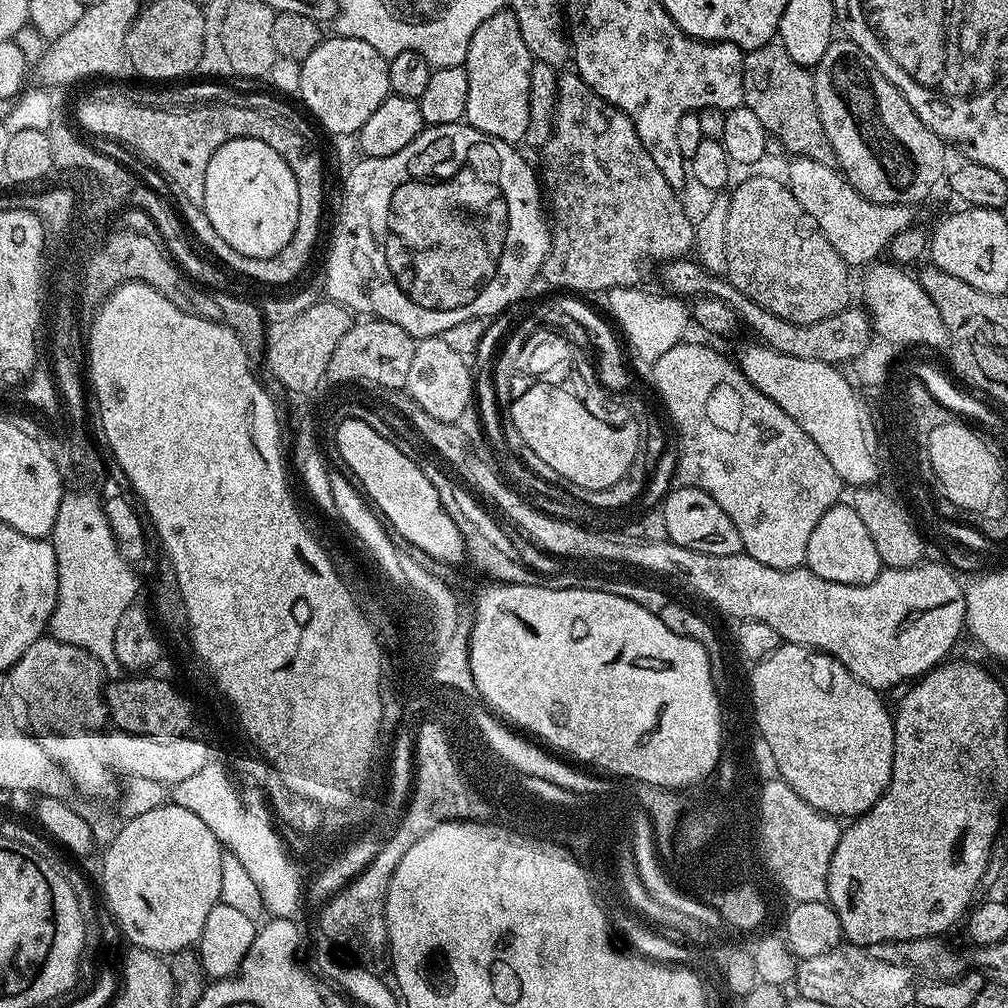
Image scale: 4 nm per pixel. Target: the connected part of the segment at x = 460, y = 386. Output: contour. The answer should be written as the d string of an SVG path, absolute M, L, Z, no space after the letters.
M443 335L426 336L416 340L414 358L410 362L410 374L406 392L418 402L423 410L439 422L454 424L461 417L468 400L468 390L474 386L474 372L469 361L462 354L456 353Z

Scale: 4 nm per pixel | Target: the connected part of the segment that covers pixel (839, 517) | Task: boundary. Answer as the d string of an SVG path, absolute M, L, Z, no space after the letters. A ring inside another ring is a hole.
M851 503L835 504L818 521L818 526L810 534L810 542L806 545L804 564L818 578L826 578L830 582L843 584L869 584L878 578L882 565L878 558L878 549L874 547L874 538L870 538L862 518L854 514Z

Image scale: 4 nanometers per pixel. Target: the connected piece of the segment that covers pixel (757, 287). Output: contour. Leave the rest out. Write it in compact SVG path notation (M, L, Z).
M748 176L736 189L731 189L728 196L728 213L722 226L722 235L726 242L726 278L746 298L754 298L758 306L786 318L786 322L795 324L813 324L830 318L843 308L849 307L848 272L850 266L830 246L826 234L798 206L798 198L789 190L783 179L775 180L772 176Z

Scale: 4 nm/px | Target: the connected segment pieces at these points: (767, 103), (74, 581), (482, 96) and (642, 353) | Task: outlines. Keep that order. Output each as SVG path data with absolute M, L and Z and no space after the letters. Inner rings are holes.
M763 44L745 55L742 86L743 107L754 110L758 122L762 122L773 141L780 140L781 146L792 152L793 157L810 158L814 162L822 162L822 166L837 167L834 146L830 146L830 138L826 138L826 130L818 114L813 73L794 62L794 58L786 54L783 44Z
M84 490L69 491L58 506L58 518L54 518L54 530L50 539L58 562L58 602L54 606L50 635L55 640L86 650L103 666L105 677L116 678L121 675L122 669L114 654L114 629L118 627L123 612L137 603L136 568L120 552L115 534L111 532L104 513L103 503L96 496L94 498L88 495L92 494Z
M501 10L490 14L478 30L470 38L470 46L466 50L466 58L462 67L466 70L466 78L470 82L470 90L466 93L466 110L464 120L471 128L478 129L482 134L490 134L502 142L516 146L521 143L530 126L530 78L534 59L526 43L522 42L518 28L518 18L509 10Z
M640 286L611 288L606 294L606 300L609 310L612 311L611 319L631 359L636 359L644 366L651 366L658 362L658 358L662 358L662 354L666 354L666 350L674 350L674 346L685 339L684 331L690 328L690 308L683 299L675 295L659 296L656 292L643 292L642 289Z

